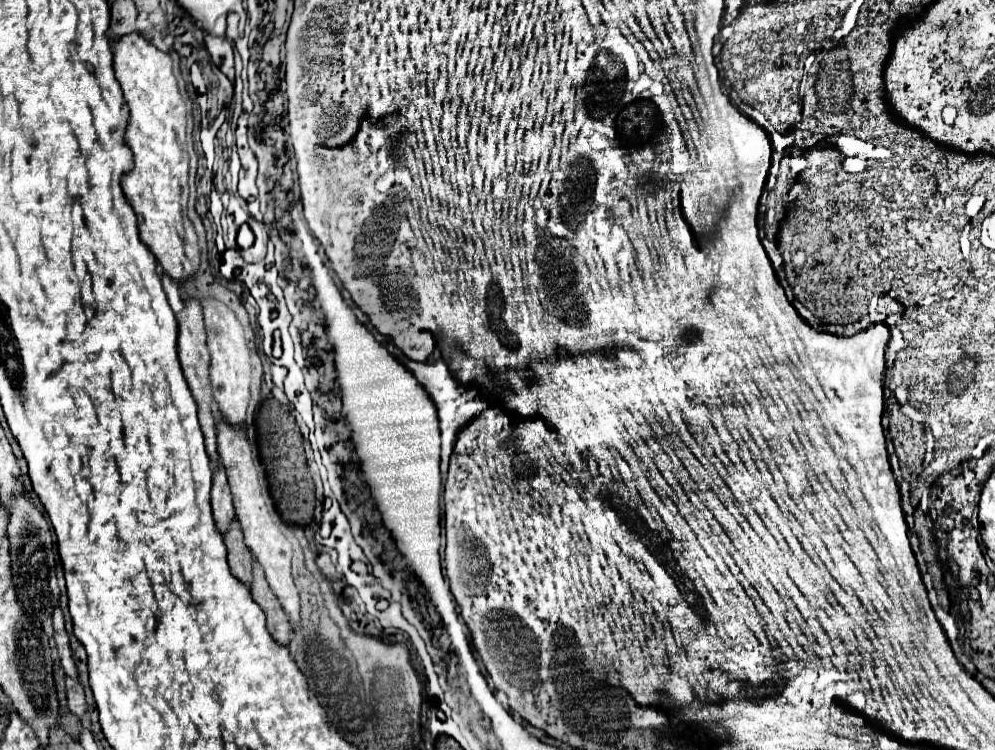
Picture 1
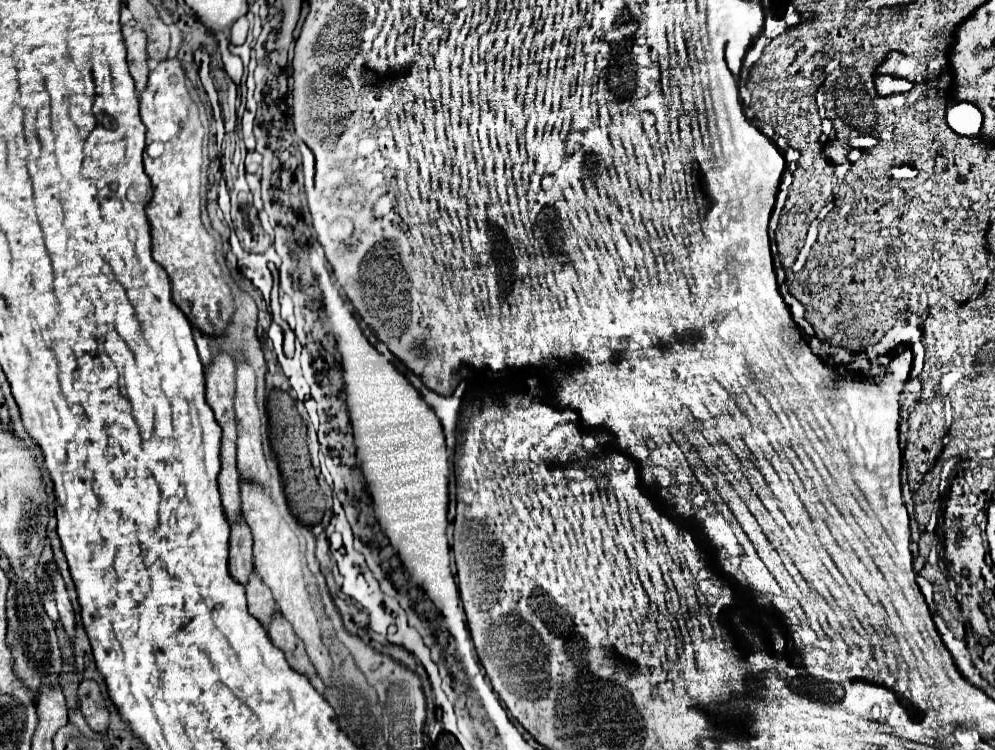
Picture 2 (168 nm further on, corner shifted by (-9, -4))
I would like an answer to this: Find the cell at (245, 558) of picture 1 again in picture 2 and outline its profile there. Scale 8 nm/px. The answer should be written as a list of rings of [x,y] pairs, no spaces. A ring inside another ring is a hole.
[[[255,570],[251,572],[249,582],[245,584],[245,592],[247,592],[249,612],[267,626],[271,622],[273,612],[275,612],[275,600],[271,596],[271,590],[263,584],[261,576]]]

